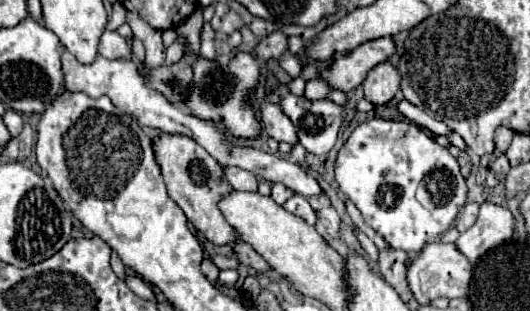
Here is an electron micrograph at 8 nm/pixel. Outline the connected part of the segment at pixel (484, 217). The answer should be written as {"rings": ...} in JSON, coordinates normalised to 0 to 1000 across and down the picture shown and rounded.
{"rings":[[[913,650],[906,662],[894,727],[872,746],[857,785],[887,836],[887,849],[894,849],[909,817],[962,772],[966,727],[970,727],[970,701],[962,675]]]}

